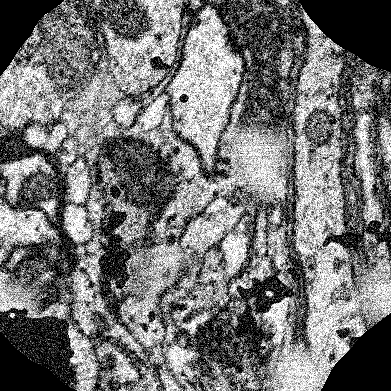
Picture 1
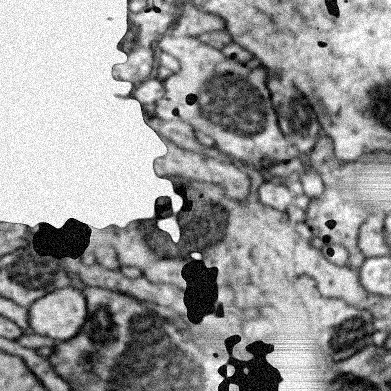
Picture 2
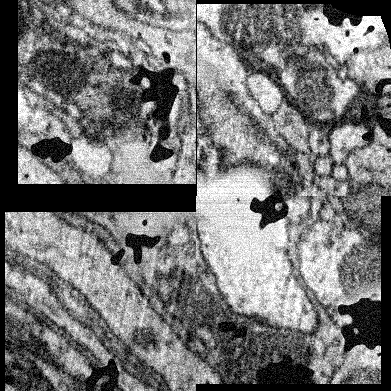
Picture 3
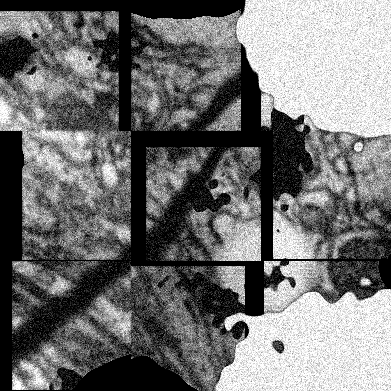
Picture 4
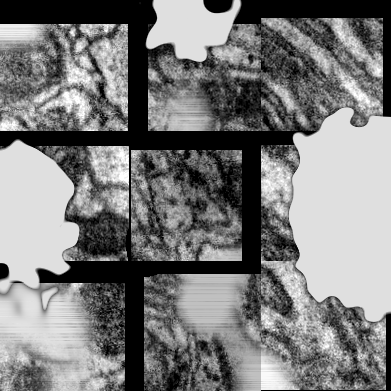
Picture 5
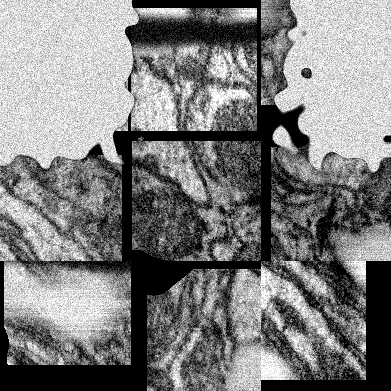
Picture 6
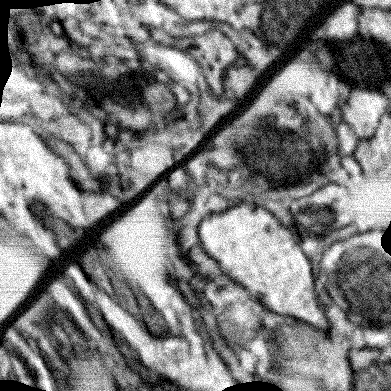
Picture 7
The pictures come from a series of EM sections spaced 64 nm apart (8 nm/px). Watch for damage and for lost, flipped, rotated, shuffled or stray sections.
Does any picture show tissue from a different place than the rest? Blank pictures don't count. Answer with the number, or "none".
2

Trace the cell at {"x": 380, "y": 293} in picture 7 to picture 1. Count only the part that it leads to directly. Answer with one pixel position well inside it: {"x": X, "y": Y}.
{"x": 139, "y": 16}

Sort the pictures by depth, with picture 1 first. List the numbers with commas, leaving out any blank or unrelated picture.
1, 3, 6, 4, 5, 7

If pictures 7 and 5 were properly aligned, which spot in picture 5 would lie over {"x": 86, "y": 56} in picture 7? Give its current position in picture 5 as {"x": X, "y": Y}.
{"x": 219, "y": 67}

